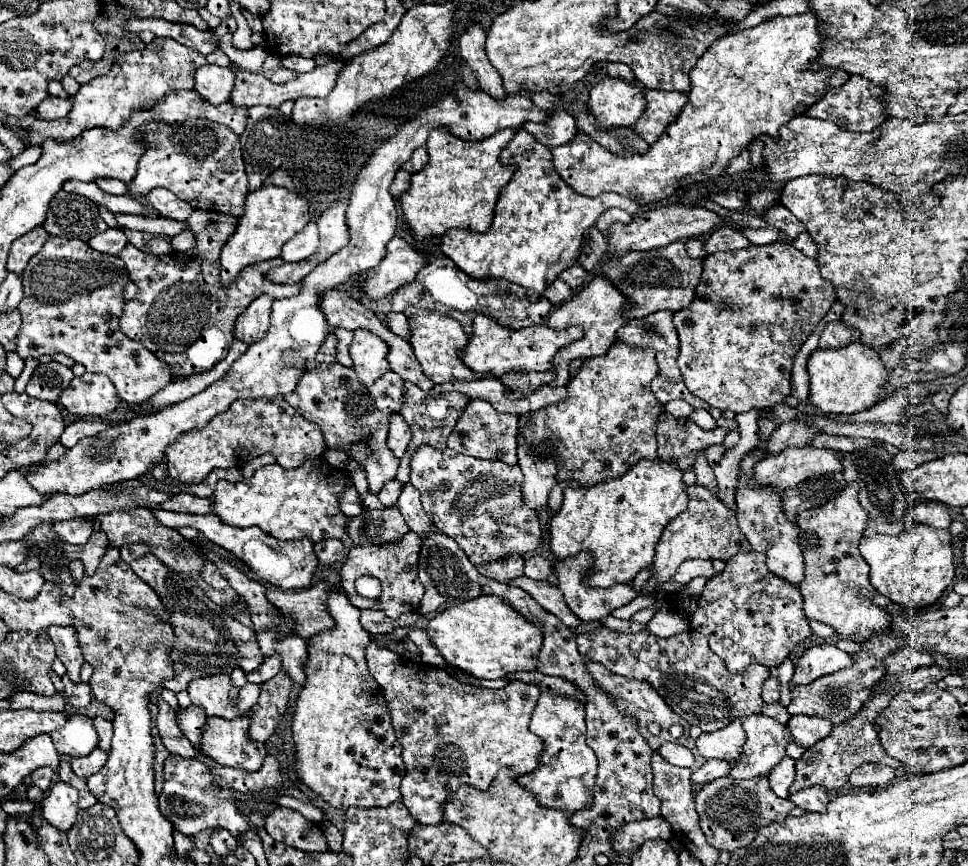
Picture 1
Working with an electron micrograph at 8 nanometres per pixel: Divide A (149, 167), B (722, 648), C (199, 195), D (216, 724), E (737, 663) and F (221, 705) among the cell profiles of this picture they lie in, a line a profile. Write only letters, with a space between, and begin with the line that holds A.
A C
B E
D
F

